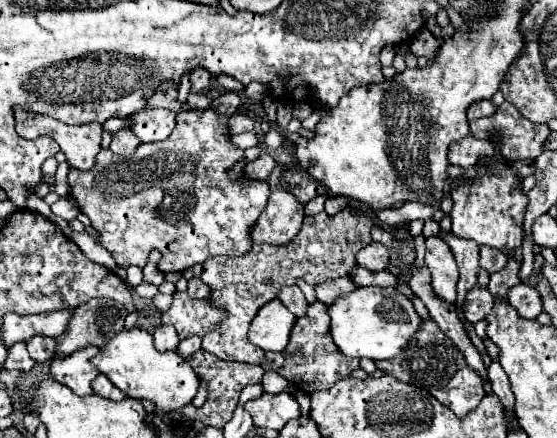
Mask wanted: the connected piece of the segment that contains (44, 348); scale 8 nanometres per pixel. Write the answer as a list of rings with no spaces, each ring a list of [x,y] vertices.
[[[32,336],[30,340],[26,340],[28,352],[36,362],[46,362],[54,356],[54,348],[56,348],[56,340],[48,338],[48,336]]]

